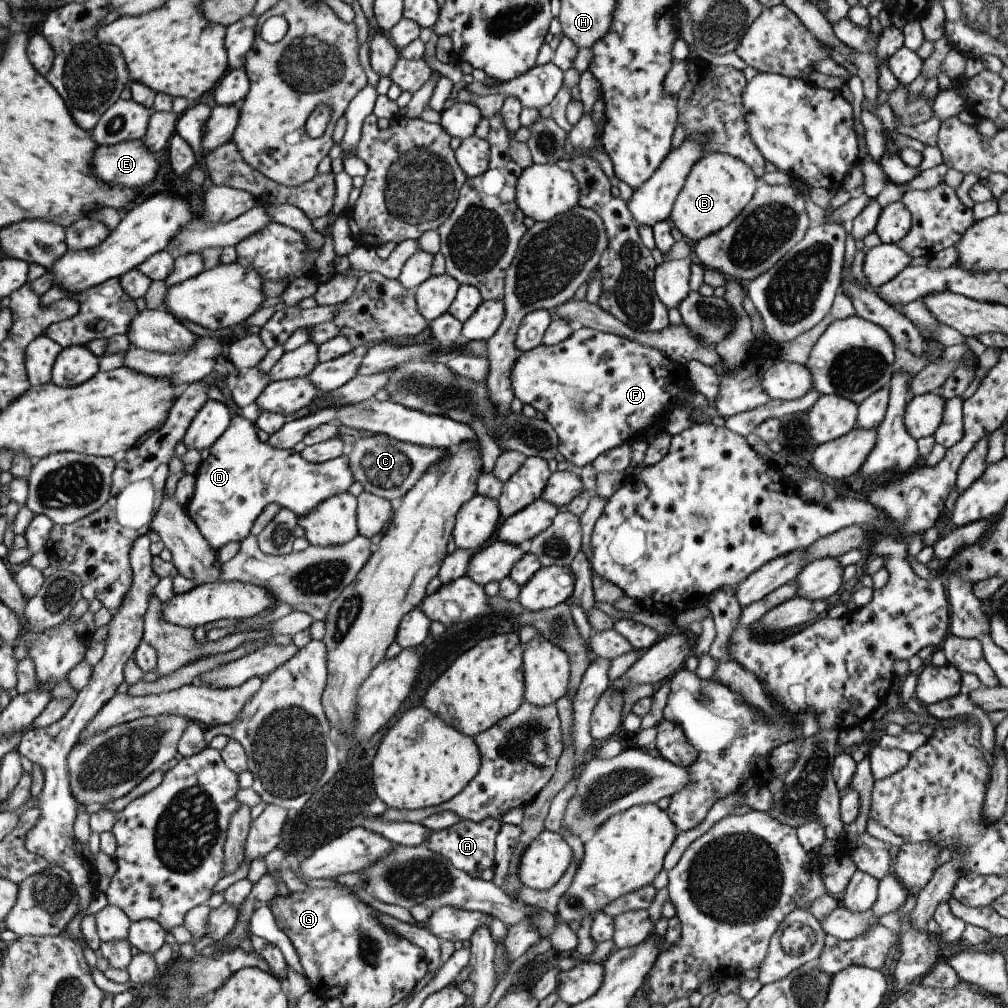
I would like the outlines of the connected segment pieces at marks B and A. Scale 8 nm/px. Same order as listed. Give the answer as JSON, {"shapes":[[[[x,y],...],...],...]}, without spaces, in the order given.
{"shapes":[[[[717,151],[705,153],[689,170],[681,190],[673,201],[669,220],[690,245],[709,236],[740,214],[756,189],[756,176],[741,160]]],[[[484,818],[482,821],[473,822],[467,819],[459,819],[455,824],[440,831],[429,833],[424,844],[428,849],[440,854],[443,858],[458,869],[466,873],[481,872],[492,866],[494,859],[494,838],[497,834],[500,821],[494,818]]]]}

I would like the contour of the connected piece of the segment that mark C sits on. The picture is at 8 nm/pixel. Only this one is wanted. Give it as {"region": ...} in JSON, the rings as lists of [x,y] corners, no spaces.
{"region":[[[374,434],[346,447],[345,456],[348,458],[354,481],[360,482],[363,491],[389,501],[391,498],[405,495],[432,464],[446,456],[446,452],[442,449],[417,446],[385,435]]]}

